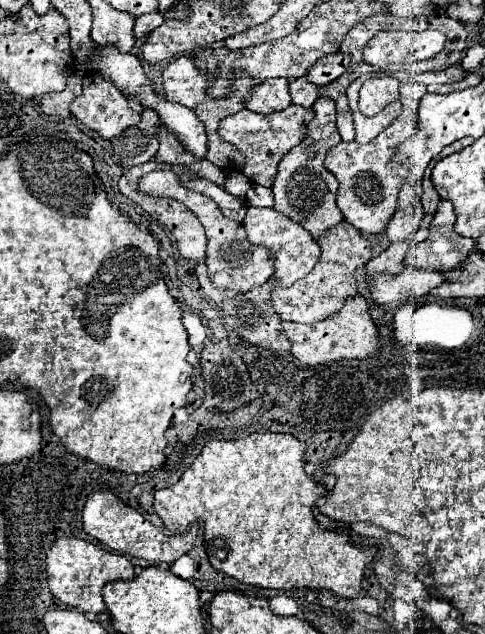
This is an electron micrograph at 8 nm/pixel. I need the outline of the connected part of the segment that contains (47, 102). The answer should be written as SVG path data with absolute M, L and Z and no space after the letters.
M73 74L67 82L67 88L63 92L53 92L53 94L45 94L41 96L41 110L45 114L53 114L53 116L61 116L61 118L69 118L69 104L73 102L75 96L81 94L81 76L83 74Z

